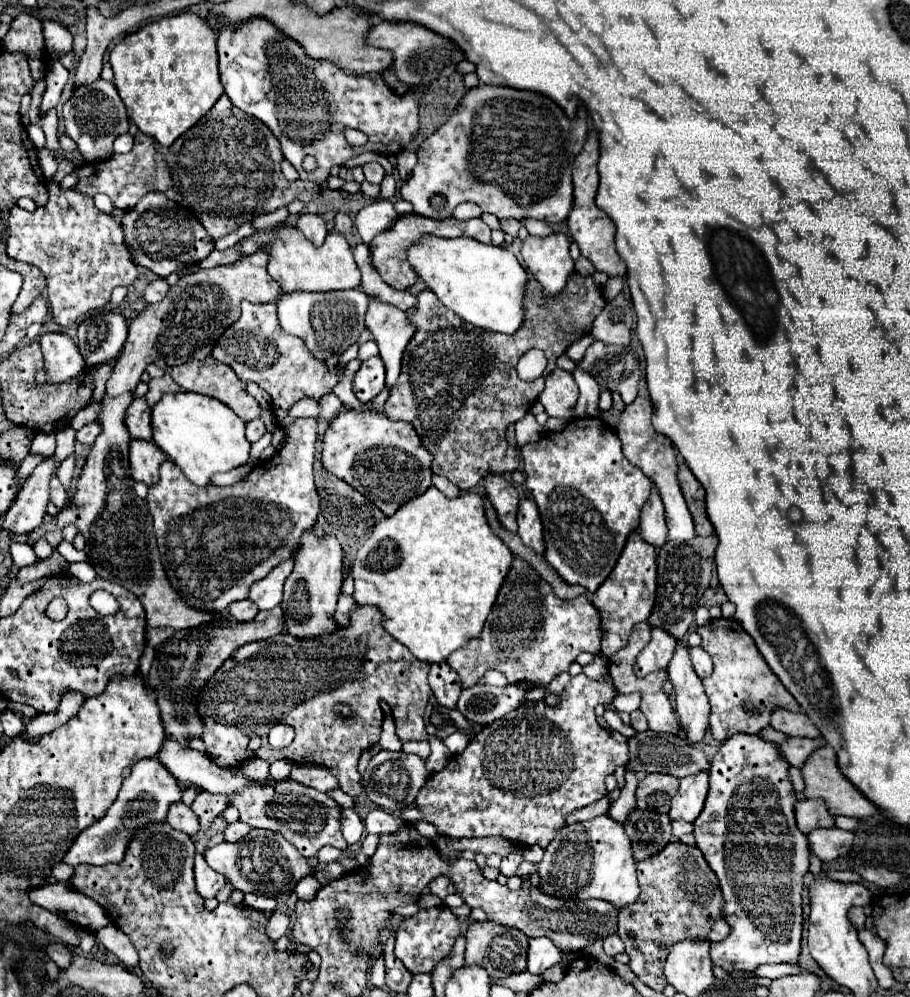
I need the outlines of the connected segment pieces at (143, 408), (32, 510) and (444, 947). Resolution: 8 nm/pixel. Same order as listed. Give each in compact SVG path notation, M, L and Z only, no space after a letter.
M138 397L132 401L132 405L126 411L126 427L132 439L152 439L152 427L150 427L150 407L146 403L146 397Z
M46 457L40 465L34 467L32 475L26 479L22 489L18 491L18 499L10 505L2 519L2 527L20 535L36 529L42 523L46 513L48 497L48 479L56 469L56 459Z
M430 907L422 909L416 915L408 917L400 929L396 931L396 949L394 955L404 963L410 973L430 973L434 965L446 957L460 933L460 925L456 915L446 907Z

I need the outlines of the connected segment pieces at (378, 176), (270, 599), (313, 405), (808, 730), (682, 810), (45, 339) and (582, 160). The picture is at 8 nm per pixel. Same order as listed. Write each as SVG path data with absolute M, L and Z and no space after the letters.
M368 163L362 169L364 169L364 175L366 175L366 181L374 183L374 185L380 185L382 179L384 179L384 175L386 175L384 169L382 169L382 165L378 165L378 163Z
M288 559L284 563L280 563L278 567L274 567L264 579L260 579L258 583L252 585L252 591L248 593L248 599L258 607L258 609L274 609L276 605L280 605L282 601L282 585L286 581L286 577L292 571L294 561Z
M302 399L298 401L286 415L286 419L278 421L278 427L288 427L296 417L318 417L318 401Z
M774 709L770 725L776 731L786 733L788 737L820 737L820 731L810 723L810 717L804 713L792 713L786 709Z
M700 771L694 777L684 777L680 781L678 793L674 795L674 801L668 813L670 819L692 823L700 815L706 795L708 795L708 771Z
M46 333L40 337L44 353L44 371L46 383L66 383L78 377L86 363L66 333Z
M592 129L588 133L584 149L576 155L574 165L572 165L572 183L574 183L574 205L572 211L566 219L568 223L568 233L570 237L580 245L582 257L592 261L596 271L606 273L608 277L624 277L626 275L626 265L618 257L616 247L614 247L614 233L616 225L596 207L594 197L598 191L598 171L596 171L596 161L598 161L598 133Z

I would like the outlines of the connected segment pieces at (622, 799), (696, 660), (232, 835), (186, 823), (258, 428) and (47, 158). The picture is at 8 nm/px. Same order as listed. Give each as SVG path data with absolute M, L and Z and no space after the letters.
M626 769L626 785L620 791L620 797L608 809L608 815L612 815L612 819L624 823L626 815L630 815L630 811L636 809L636 785L638 781L636 781L634 771Z
M692 647L692 649L690 649L690 655L692 655L692 667L694 667L696 675L698 675L700 679L710 677L710 671L714 669L714 663L712 663L710 655L708 655L702 647Z
M242 821L232 823L232 825L226 825L226 829L224 829L224 841L236 843L236 841L244 839L244 837L248 835L248 831L250 831L250 825L246 825L246 823L242 823Z
M182 801L178 803L172 803L170 805L170 811L168 811L168 817L166 821L174 827L174 829L180 829L188 835L196 835L200 831L200 823L198 823L198 817L194 815L194 811L184 805Z
M254 419L254 421L246 423L246 439L248 439L250 443L258 441L262 435L264 435L264 423L262 423L260 419Z
M40 151L38 157L40 157L40 167L42 167L42 171L44 171L44 177L50 179L50 177L56 173L56 167L58 167L56 159L54 159L52 155L48 155L48 151Z

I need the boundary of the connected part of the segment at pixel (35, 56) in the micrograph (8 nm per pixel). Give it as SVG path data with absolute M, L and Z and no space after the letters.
M18 13L10 25L8 35L2 41L2 47L6 51L20 51L26 53L30 59L30 73L32 79L42 79L46 75L48 67L48 51L46 51L46 39L44 39L44 25L42 19L38 19L32 13Z

